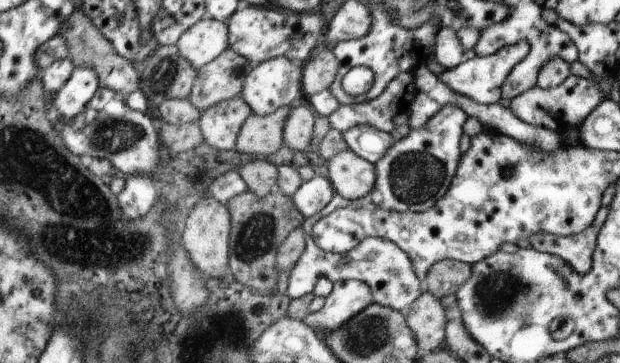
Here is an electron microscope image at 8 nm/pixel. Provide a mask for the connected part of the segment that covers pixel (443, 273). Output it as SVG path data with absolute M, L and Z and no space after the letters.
M452 259L434 263L423 281L424 290L431 292L436 298L455 295L468 281L471 269L468 263Z

